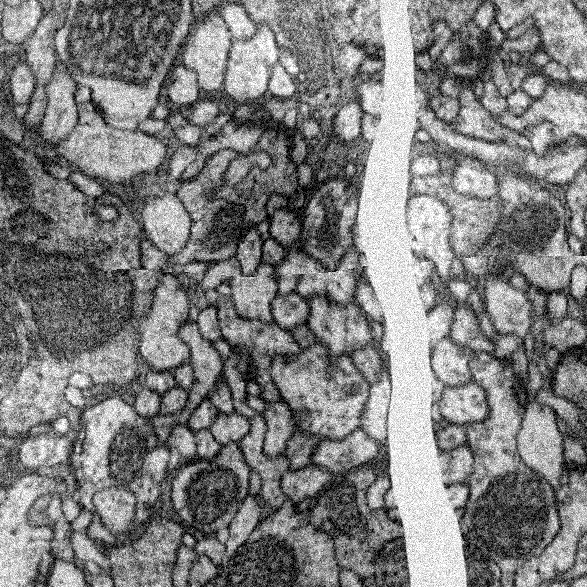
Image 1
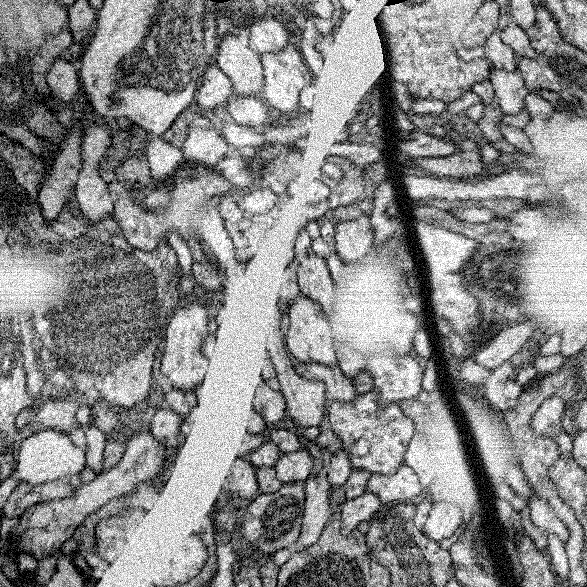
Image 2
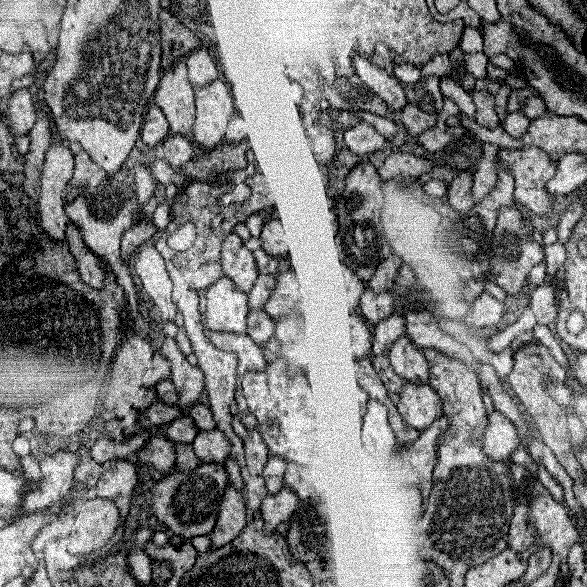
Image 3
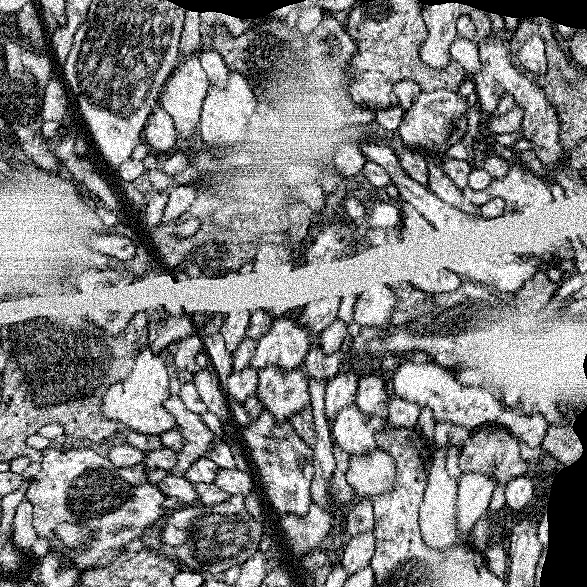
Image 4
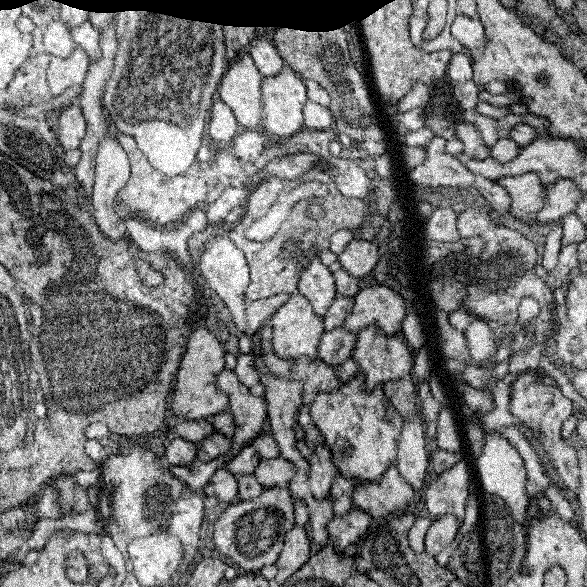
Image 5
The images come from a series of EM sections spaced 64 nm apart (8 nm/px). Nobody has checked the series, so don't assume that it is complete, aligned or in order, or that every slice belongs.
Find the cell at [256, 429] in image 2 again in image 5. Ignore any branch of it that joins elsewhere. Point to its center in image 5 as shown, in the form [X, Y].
[223, 424]

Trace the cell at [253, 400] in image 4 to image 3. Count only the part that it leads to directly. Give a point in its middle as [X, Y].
[272, 350]

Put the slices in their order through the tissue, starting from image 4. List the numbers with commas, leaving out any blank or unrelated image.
4, 1, 5, 3, 2

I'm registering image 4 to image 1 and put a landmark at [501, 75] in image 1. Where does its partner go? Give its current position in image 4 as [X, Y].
[470, 151]

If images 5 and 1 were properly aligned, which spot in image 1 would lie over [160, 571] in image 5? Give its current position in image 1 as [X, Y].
[121, 524]

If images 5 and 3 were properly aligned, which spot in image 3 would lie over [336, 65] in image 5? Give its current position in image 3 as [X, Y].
[314, 64]

